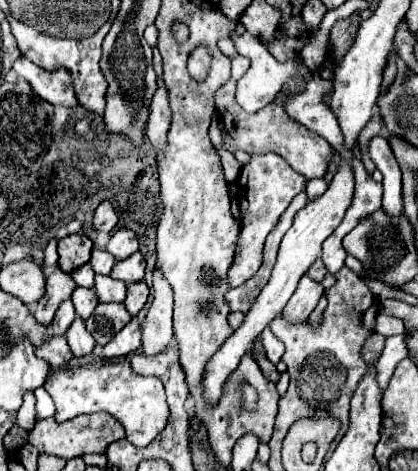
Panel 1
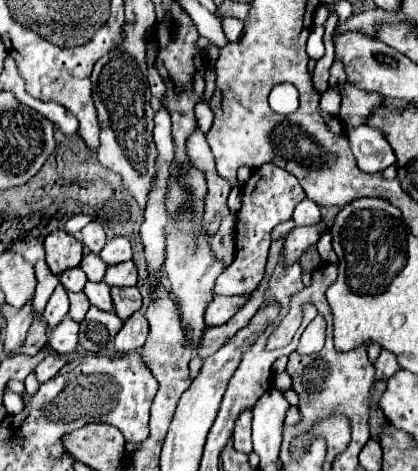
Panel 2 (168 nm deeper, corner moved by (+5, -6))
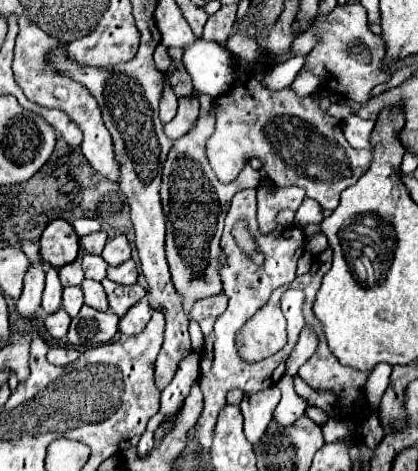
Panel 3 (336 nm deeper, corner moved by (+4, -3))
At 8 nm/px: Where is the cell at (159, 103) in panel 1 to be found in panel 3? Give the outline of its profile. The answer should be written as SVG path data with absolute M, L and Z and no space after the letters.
M167 80L163 82L163 94L161 94L161 102L159 102L159 118L163 124L171 122L173 116L177 114L178 99L175 92L171 92L171 86L167 84Z

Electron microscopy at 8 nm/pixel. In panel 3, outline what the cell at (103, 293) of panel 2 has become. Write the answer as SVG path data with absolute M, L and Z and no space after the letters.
M83 280L81 284L83 294L85 294L85 304L95 308L95 310L109 310L109 302L105 296L105 290L101 286L101 282L95 280Z

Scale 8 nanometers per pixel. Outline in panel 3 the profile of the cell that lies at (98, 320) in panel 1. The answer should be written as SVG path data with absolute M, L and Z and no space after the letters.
M85 304L81 312L71 320L67 342L83 348L107 344L117 334L117 324L119 318L113 312L101 312Z

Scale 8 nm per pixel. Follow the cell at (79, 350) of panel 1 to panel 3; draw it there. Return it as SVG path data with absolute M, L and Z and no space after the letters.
M61 308L61 310L57 310L55 314L49 314L43 324L45 324L45 330L47 330L53 338L61 340L61 338L67 336L69 322L71 322L71 318L69 318L67 312L63 312L63 308Z

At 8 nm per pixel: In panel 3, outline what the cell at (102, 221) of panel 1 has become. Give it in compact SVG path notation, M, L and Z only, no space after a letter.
M103 230L93 232L93 234L87 234L87 236L81 236L81 246L83 246L89 254L101 254L105 242L107 242L107 234L105 234Z

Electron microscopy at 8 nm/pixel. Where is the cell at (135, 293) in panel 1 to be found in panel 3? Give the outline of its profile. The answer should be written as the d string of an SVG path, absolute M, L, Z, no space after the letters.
M103 280L101 282L103 284L103 288L105 288L105 292L107 292L107 298L109 298L109 308L121 318L121 316L125 316L125 312L131 308L131 306L135 306L147 292L145 292L145 288L141 286L141 284L133 284L133 286L119 286L119 284L115 284L115 282L111 282L111 280Z

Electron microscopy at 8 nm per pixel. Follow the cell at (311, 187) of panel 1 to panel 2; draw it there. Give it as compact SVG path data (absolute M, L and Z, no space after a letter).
M304 199L302 203L298 203L298 207L294 209L294 223L296 227L304 227L304 225L316 225L320 223L320 207L310 201L310 199Z

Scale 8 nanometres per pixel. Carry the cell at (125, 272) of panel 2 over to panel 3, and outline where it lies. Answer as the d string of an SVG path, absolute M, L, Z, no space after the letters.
M127 260L119 266L109 266L107 268L107 278L117 282L117 284L135 284L137 282L137 264L133 260Z

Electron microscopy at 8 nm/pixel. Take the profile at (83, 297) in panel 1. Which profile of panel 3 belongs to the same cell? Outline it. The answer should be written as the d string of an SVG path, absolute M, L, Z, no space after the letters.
M79 286L73 288L65 288L63 290L63 308L69 316L77 316L77 312L83 306L83 292Z

